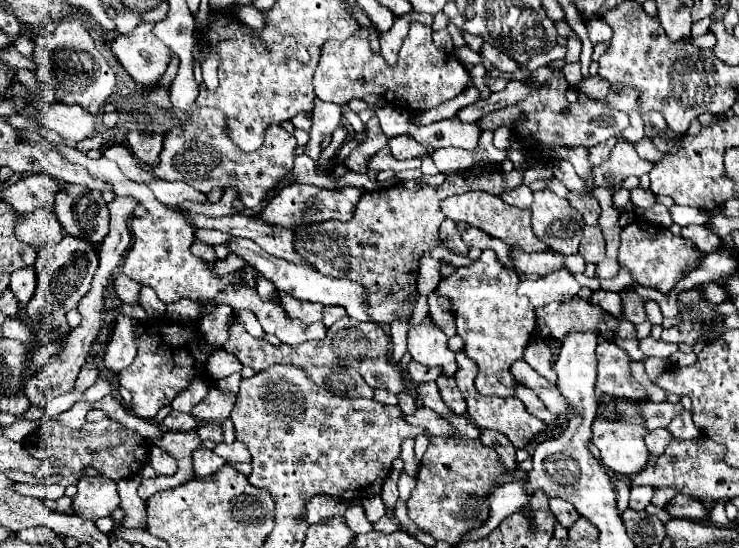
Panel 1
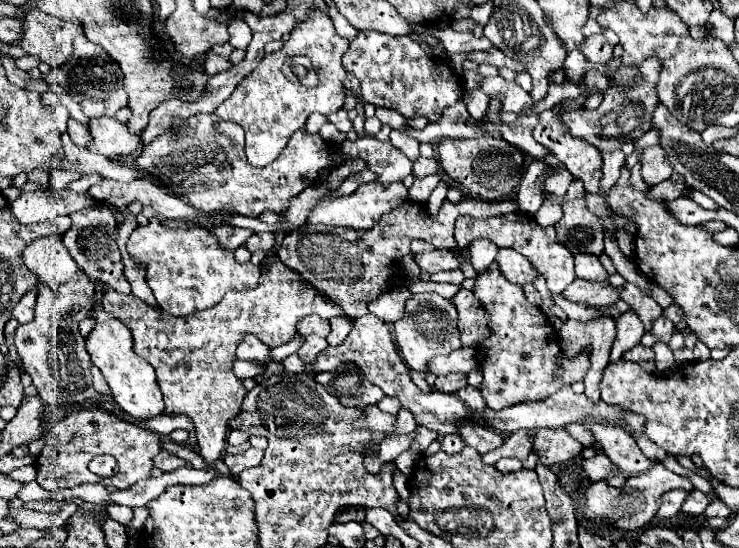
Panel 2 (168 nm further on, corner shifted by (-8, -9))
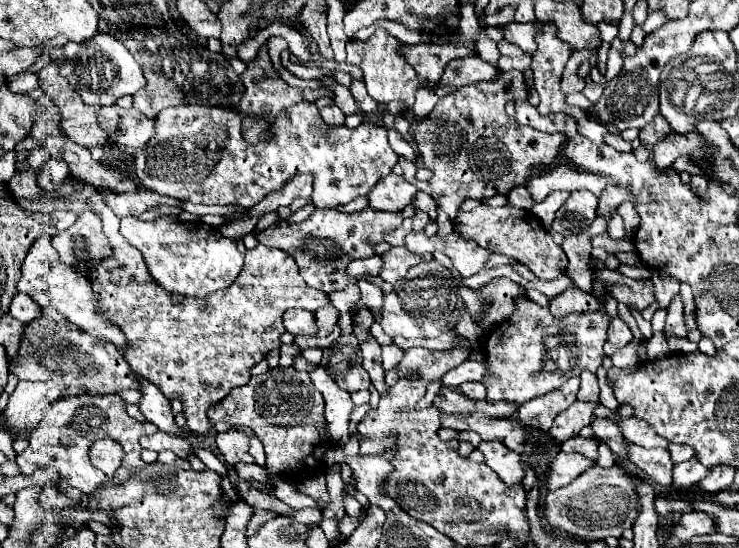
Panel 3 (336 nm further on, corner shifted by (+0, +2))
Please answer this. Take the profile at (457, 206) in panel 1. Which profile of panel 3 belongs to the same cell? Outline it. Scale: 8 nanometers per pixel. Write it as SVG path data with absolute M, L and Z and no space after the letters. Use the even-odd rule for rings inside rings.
M481 203L469 213L457 213L457 217L453 219L453 233L463 239L471 239L487 249L495 249L499 255L517 259L519 263L527 265L539 279L555 279L563 275L563 269L567 267L565 251L553 241L551 233L539 223L539 219L527 209L517 209L511 205L489 207Z

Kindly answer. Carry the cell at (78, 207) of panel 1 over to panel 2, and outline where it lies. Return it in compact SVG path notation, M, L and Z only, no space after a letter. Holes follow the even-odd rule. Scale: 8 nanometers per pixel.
M91 208L91 210L75 212L71 216L71 220L73 220L73 226L63 236L63 244L71 252L71 258L77 262L79 270L91 282L103 282L103 284L115 288L117 292L131 294L129 282L127 282L127 278L123 274L121 254L119 254L119 248L115 244L115 240L117 240L117 220L115 220L115 212L111 208Z

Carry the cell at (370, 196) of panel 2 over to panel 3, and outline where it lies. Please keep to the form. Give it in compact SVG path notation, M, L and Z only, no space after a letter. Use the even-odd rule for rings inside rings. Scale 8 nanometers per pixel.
M387 175L379 185L369 193L369 207L379 211L399 211L411 203L411 197L417 193L401 175Z

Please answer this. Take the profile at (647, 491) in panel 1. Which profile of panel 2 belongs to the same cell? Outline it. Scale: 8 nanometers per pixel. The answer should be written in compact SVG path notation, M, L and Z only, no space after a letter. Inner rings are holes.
M683 490L665 492L665 494L663 494L663 504L661 504L659 512L657 512L657 518L661 520L661 518L671 518L671 516L675 516L675 514L681 510L683 502L687 500L687 496L689 496L689 492L683 492Z

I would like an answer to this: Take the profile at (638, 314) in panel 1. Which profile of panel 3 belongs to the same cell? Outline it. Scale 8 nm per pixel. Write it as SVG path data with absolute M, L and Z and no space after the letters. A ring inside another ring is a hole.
M679 295L667 307L665 331L673 333L675 337L685 337L687 335L687 327L685 327L685 321L683 321L683 301L681 301Z

